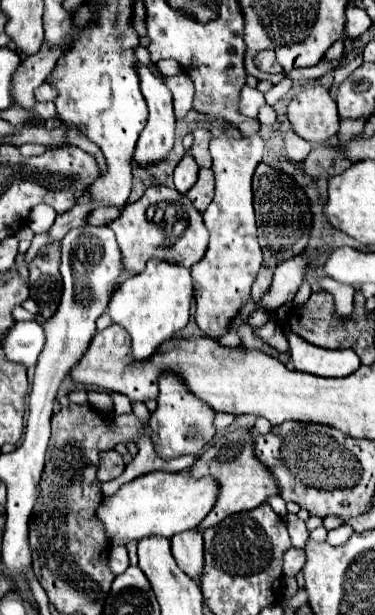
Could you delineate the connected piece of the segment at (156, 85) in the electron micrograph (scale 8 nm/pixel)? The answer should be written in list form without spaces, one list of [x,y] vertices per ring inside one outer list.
[[[136,63],[136,73],[140,79],[140,91],[146,99],[148,105],[148,123],[144,127],[144,131],[140,133],[140,139],[136,143],[136,151],[134,151],[134,161],[138,167],[148,167],[148,165],[156,165],[160,161],[166,159],[168,151],[174,145],[174,111],[172,111],[172,91],[168,91],[168,85],[164,83],[162,75],[154,75],[144,63]]]

